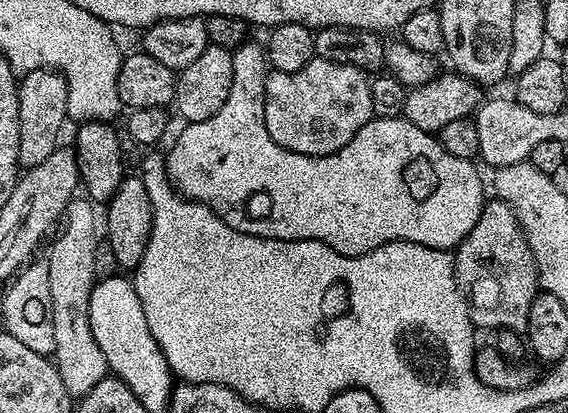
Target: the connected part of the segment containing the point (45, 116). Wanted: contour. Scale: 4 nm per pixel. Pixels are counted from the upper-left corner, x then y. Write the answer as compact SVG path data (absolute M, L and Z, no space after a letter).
M32 70L20 79L17 88L19 100L19 160L21 166L28 168L43 164L47 156L59 149L61 129L69 118L67 108L67 84L65 77L56 70Z

